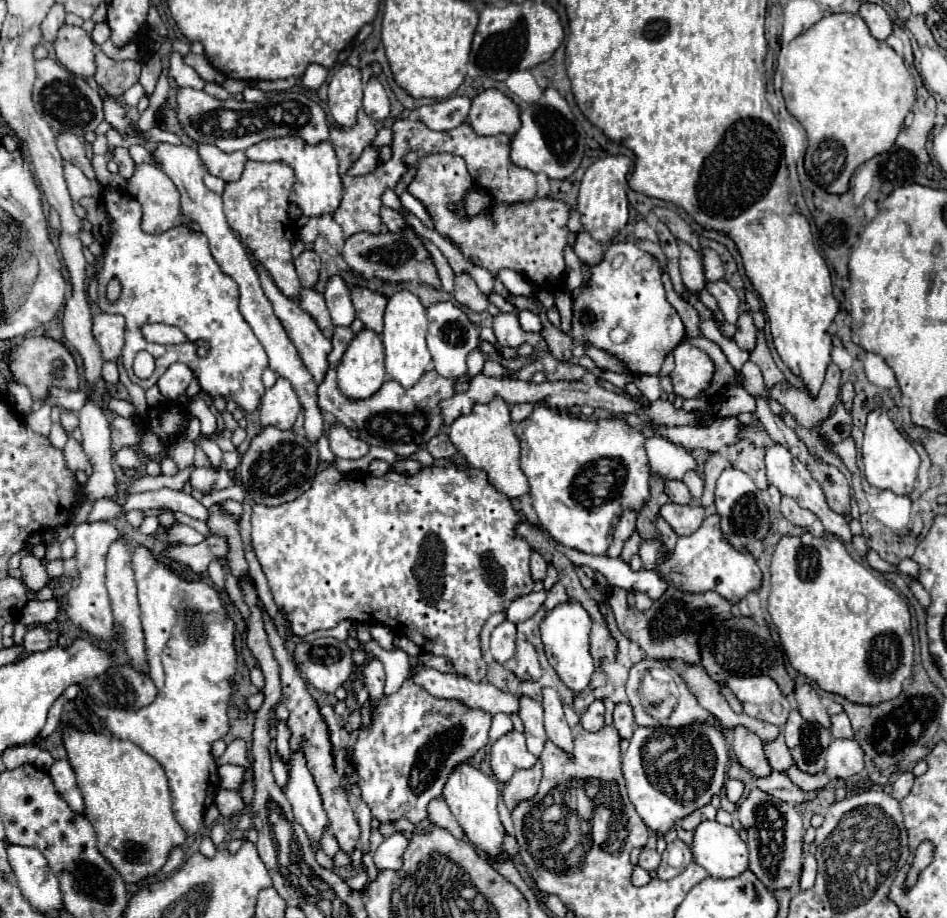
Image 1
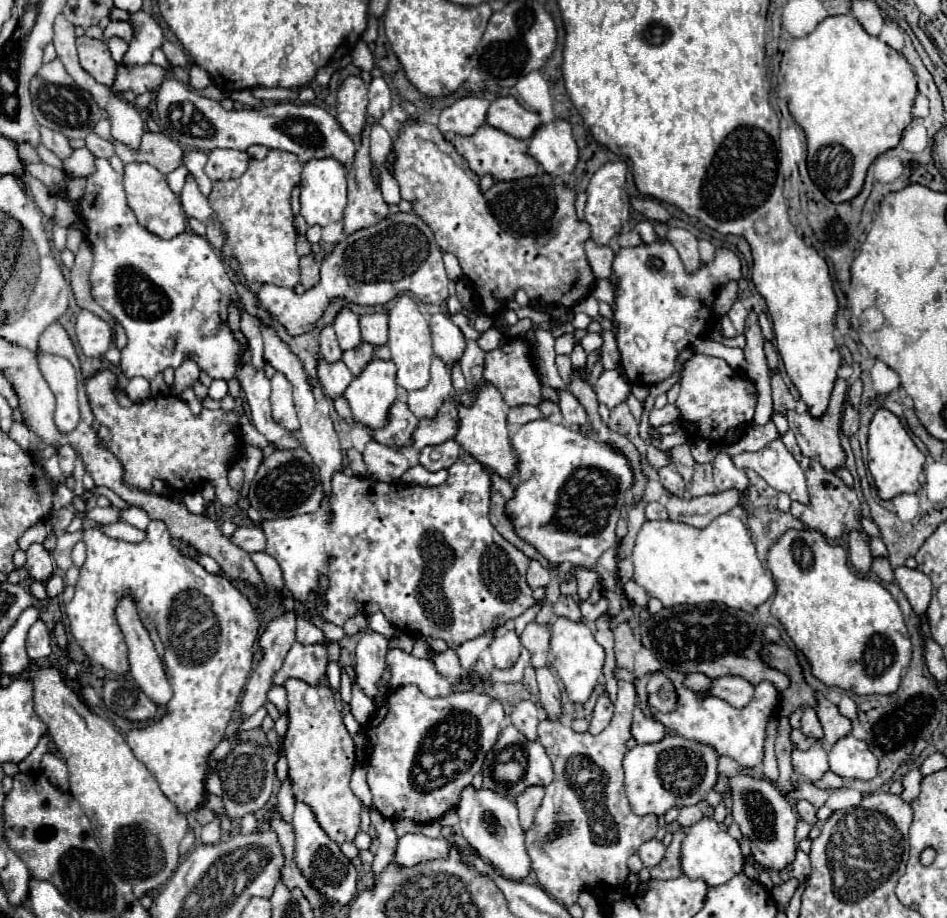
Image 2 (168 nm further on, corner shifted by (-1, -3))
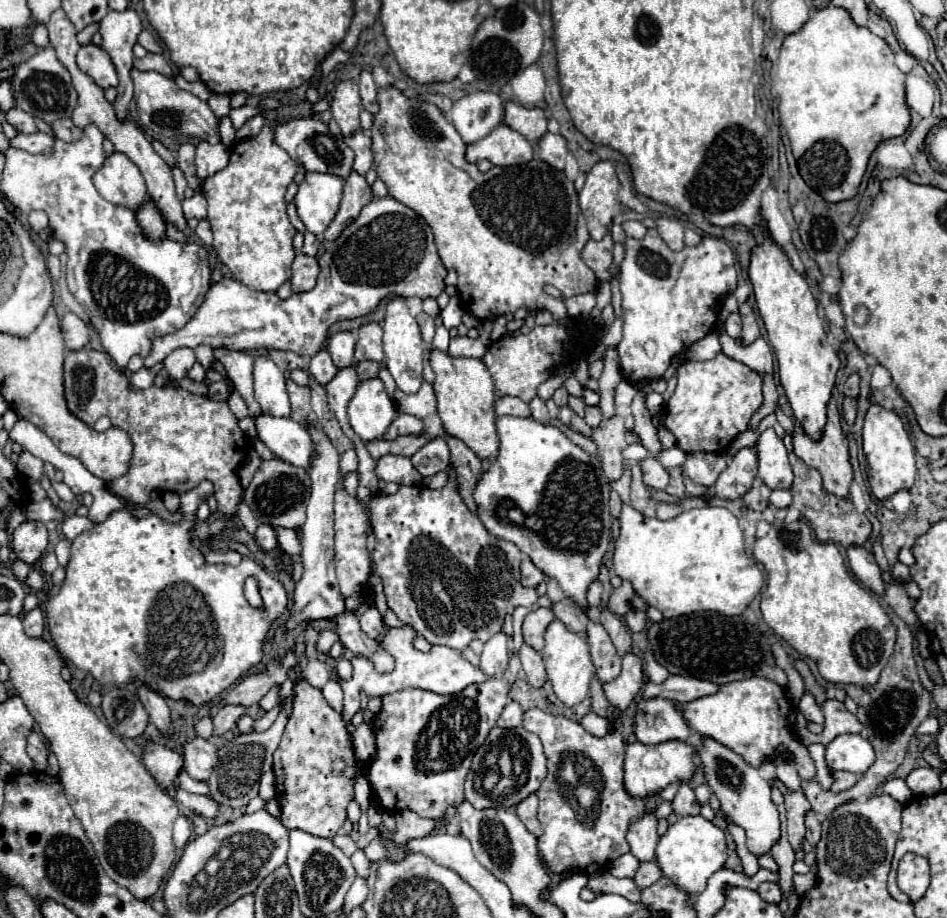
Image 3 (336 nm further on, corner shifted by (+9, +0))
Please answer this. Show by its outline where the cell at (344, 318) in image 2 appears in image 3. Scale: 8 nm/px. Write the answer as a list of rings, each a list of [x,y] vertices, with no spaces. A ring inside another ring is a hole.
[[[341,330],[333,334],[329,340],[329,354],[337,368],[347,368],[353,364],[353,348],[355,348],[355,336],[349,330]]]

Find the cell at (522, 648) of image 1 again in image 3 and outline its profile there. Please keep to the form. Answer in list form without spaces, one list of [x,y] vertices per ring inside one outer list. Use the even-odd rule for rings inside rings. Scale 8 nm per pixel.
[[[539,608],[531,614],[527,614],[525,622],[523,622],[523,640],[525,644],[529,644],[533,650],[541,652],[543,650],[543,634],[545,628],[549,626],[549,622],[553,620],[553,612],[551,608]]]

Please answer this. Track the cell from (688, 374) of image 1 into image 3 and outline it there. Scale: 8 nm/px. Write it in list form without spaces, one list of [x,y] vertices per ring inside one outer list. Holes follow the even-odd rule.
[[[719,352],[711,360],[705,360],[705,362],[687,360],[677,368],[677,388],[671,400],[663,408],[663,426],[675,434],[677,446],[687,454],[689,452],[725,452],[729,444],[735,440],[735,436],[749,426],[749,420],[759,410],[761,402],[763,402],[761,374]]]

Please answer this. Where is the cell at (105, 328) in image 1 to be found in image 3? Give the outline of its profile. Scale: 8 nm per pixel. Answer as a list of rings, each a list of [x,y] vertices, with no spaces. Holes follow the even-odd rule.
[[[67,312],[63,316],[63,338],[65,338],[65,346],[69,350],[81,350],[89,344],[89,328],[87,324],[75,316],[73,312]]]

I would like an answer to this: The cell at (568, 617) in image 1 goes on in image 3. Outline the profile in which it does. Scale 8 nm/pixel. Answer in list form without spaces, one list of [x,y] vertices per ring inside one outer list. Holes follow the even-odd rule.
[[[555,618],[545,630],[545,648],[543,648],[541,656],[547,666],[547,676],[553,684],[553,690],[565,706],[575,706],[587,698],[589,682],[595,676],[595,666],[591,662],[587,640],[581,634],[567,630],[567,626]]]

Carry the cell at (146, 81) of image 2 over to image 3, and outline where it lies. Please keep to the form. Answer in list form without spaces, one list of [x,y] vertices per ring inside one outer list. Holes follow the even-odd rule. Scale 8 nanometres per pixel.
[[[147,54],[145,58],[135,60],[133,66],[135,66],[135,70],[141,70],[141,72],[149,72],[149,70],[153,70],[153,72],[165,74],[167,78],[173,78],[173,76],[175,76],[171,64],[167,62],[167,58],[165,58],[163,54]]]

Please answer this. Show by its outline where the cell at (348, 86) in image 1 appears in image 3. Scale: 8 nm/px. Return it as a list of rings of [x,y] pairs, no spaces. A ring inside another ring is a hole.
[[[353,80],[339,82],[331,100],[331,116],[339,124],[343,136],[351,136],[355,130],[359,130],[359,112],[361,98],[357,82]]]

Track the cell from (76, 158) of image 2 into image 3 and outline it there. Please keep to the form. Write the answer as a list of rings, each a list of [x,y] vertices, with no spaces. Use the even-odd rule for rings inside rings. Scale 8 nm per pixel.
[[[35,132],[35,134],[17,134],[11,140],[13,148],[25,150],[29,154],[51,154],[53,152],[53,136],[43,134],[43,132]]]

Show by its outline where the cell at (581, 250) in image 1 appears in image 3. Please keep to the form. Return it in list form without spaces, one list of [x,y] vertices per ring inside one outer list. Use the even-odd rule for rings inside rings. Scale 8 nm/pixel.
[[[607,234],[603,240],[595,242],[595,240],[589,240],[585,244],[585,248],[581,250],[581,256],[583,256],[583,262],[595,272],[595,276],[603,282],[603,280],[609,280],[611,274],[607,272],[613,256],[613,240],[611,240],[611,234]]]

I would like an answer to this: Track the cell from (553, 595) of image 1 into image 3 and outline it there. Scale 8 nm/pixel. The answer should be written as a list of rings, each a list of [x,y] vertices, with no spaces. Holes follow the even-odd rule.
[[[559,600],[553,604],[551,610],[553,610],[555,618],[559,618],[571,632],[585,632],[585,620],[581,620],[581,616],[577,616],[573,602]]]

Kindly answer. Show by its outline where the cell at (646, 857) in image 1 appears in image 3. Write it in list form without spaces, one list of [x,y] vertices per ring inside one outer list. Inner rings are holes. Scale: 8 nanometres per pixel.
[[[647,812],[641,820],[633,822],[627,832],[627,842],[631,846],[631,854],[641,862],[655,858],[657,848],[657,820],[651,812]]]

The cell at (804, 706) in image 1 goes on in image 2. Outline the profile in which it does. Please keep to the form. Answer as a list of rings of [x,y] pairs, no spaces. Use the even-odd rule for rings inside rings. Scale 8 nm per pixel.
[[[817,693],[817,713],[819,713],[819,721],[825,729],[825,741],[829,745],[835,745],[841,737],[851,733],[851,719],[843,717],[839,713],[839,707],[833,705],[831,701],[827,701],[821,693]]]

